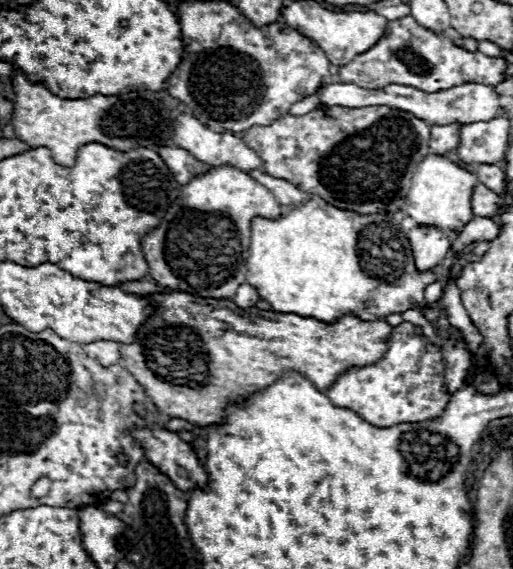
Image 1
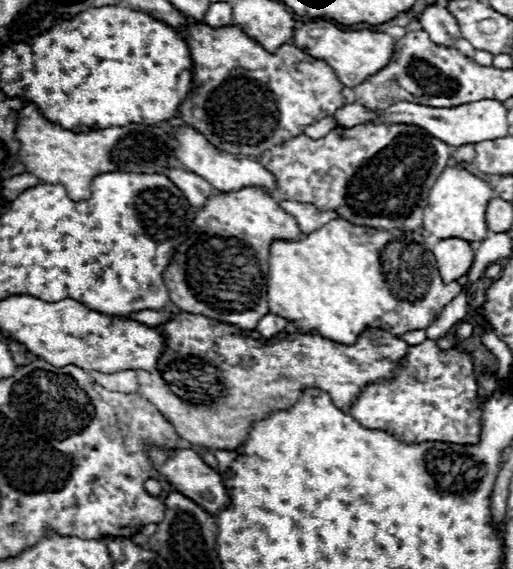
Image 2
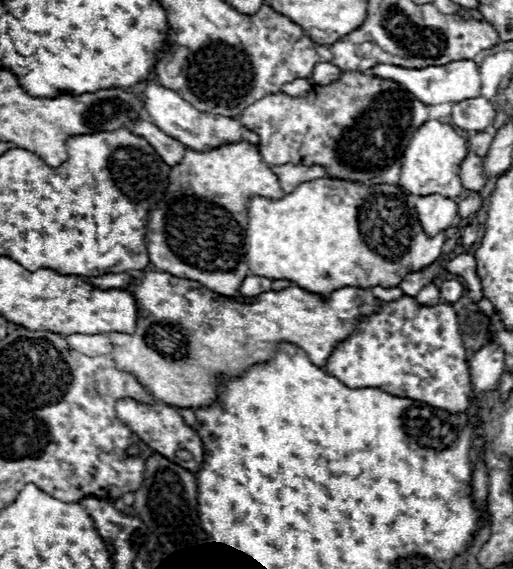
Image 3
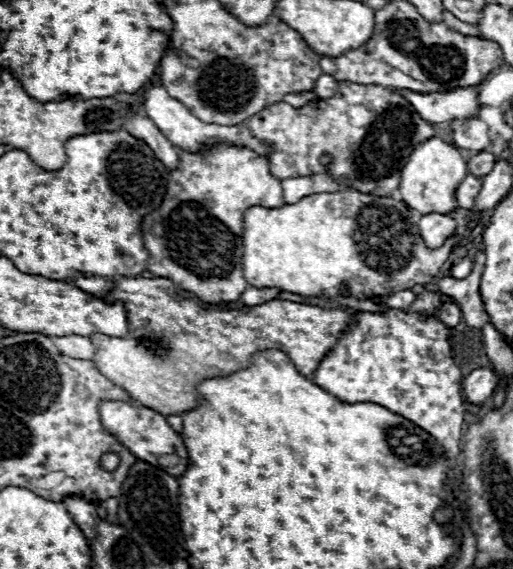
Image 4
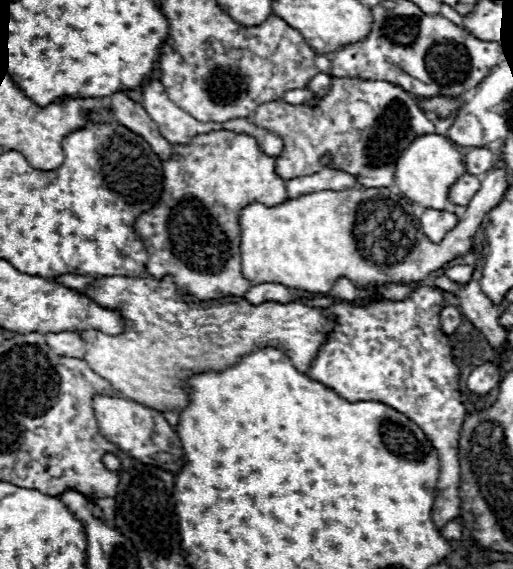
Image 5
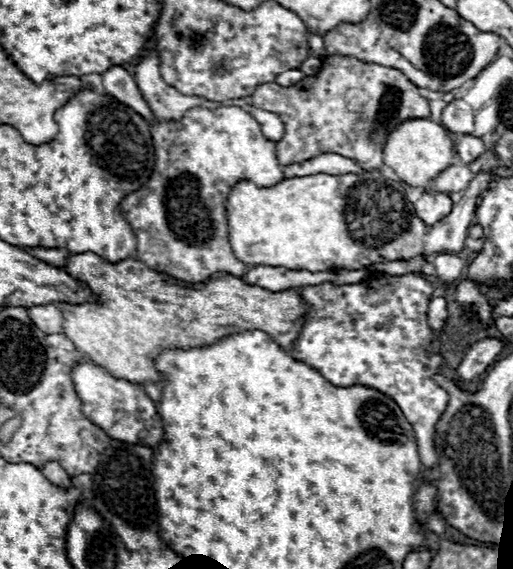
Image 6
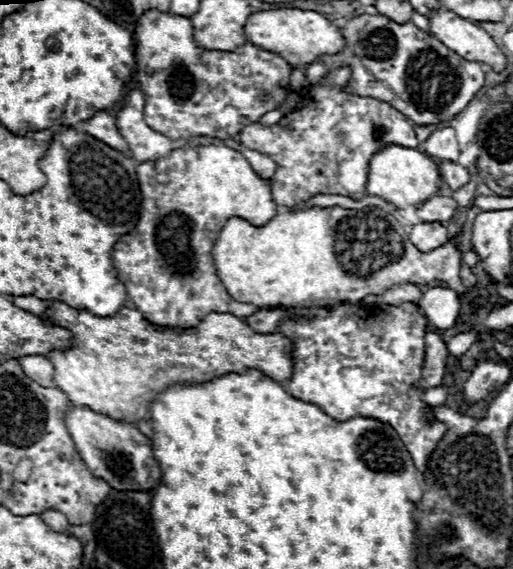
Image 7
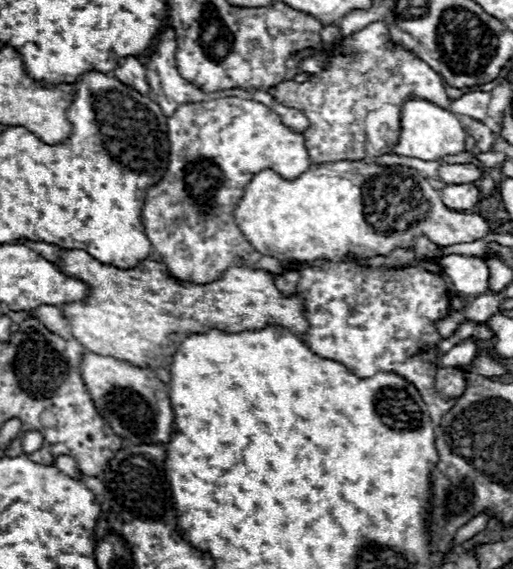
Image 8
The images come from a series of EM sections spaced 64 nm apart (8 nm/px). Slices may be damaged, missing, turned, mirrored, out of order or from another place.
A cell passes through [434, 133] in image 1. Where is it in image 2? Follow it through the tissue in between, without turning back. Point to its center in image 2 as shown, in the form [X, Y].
[466, 154]

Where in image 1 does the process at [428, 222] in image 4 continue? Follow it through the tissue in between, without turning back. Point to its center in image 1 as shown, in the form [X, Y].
[430, 245]

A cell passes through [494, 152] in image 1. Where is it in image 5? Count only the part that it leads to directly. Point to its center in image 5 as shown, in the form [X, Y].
[467, 131]

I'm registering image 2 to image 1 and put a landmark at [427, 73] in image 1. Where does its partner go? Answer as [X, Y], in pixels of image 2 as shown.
[442, 92]

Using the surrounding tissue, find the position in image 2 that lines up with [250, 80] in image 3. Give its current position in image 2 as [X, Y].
[272, 118]

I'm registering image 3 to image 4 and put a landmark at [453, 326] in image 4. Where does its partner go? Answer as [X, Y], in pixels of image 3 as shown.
[458, 304]

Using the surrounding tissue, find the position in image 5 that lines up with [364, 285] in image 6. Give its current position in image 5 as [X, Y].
[374, 298]

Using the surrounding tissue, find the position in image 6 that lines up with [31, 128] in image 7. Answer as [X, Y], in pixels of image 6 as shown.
[45, 76]

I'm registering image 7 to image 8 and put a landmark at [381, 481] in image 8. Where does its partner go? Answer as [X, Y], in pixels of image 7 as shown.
[362, 519]

